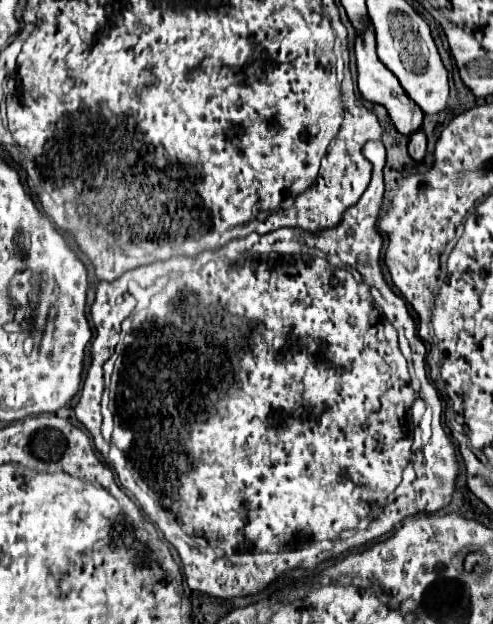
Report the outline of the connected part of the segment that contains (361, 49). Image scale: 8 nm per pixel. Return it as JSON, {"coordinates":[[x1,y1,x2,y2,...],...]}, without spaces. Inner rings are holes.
{"coordinates":[[367,28,363,34,357,34,357,40,355,40,355,56,357,56,357,72,359,72,359,80,357,82,359,82,361,96,365,100,373,102,373,104,381,104,383,108,387,108,389,118,391,118,391,122,393,122,393,126,397,128,399,134,411,136,413,132,417,132,421,128,421,124,423,124,423,112,421,112,421,108,409,96,405,96,399,80,377,58,373,28]]}

